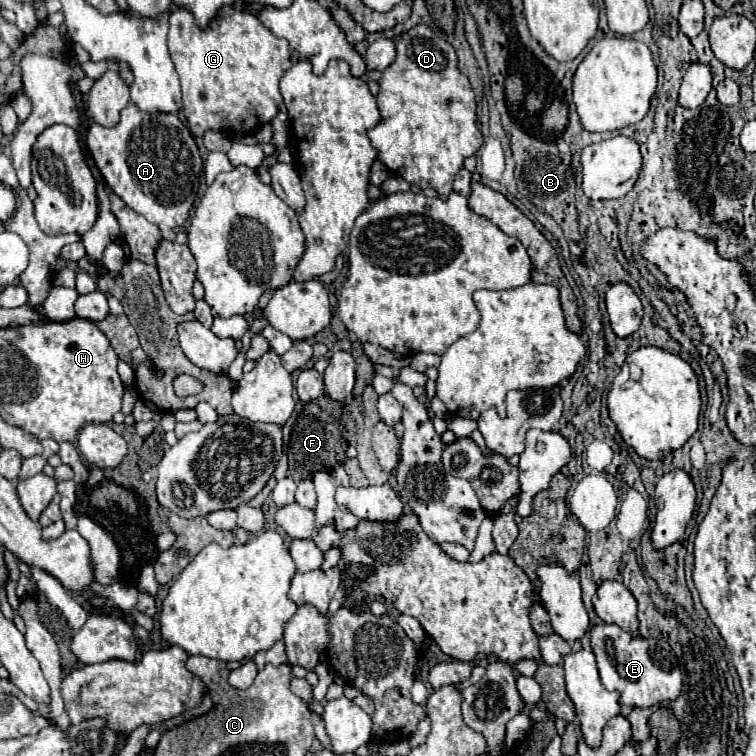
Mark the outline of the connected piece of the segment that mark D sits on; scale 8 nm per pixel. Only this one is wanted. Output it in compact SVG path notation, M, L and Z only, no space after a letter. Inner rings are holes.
M418 24L404 32L396 42L396 60L382 72L378 92L380 122L368 130L372 146L378 150L378 160L396 176L418 188L434 188L444 200L452 192L452 182L462 168L464 158L474 156L482 146L482 134L476 126L476 100L468 76L460 74L454 48L438 36L430 26Z

